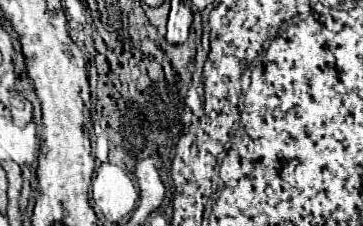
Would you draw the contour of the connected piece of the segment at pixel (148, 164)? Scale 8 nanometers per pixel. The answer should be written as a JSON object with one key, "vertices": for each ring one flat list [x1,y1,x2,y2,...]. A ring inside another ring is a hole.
{"vertices":[[146,158,136,164,136,182,140,188,140,200,136,210,156,210,164,200,164,184,154,168,152,160]]}

